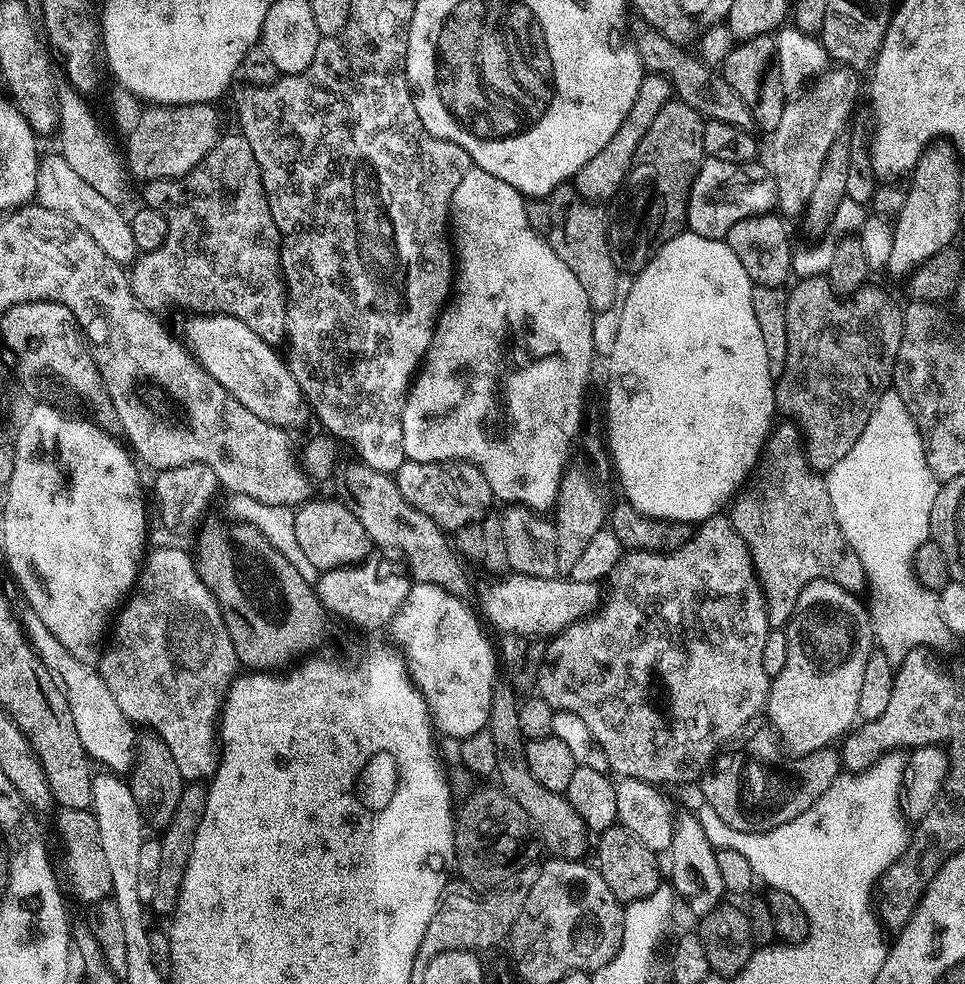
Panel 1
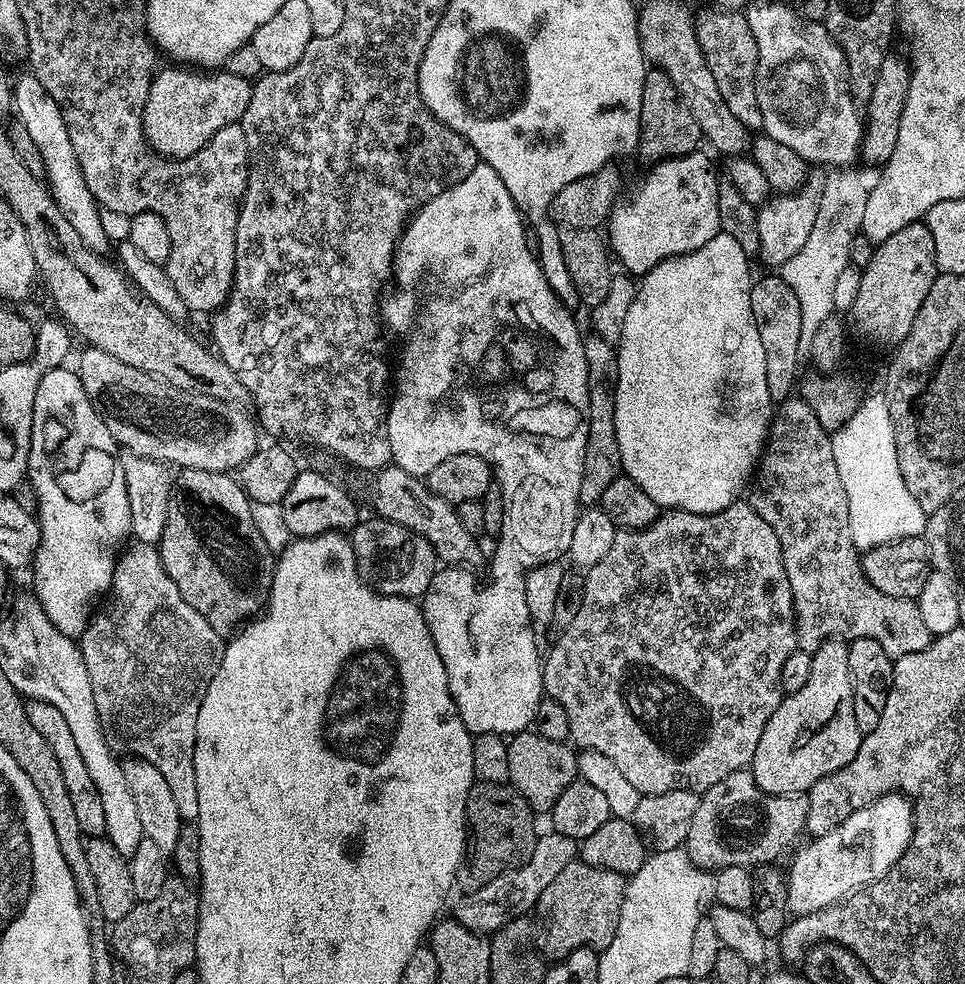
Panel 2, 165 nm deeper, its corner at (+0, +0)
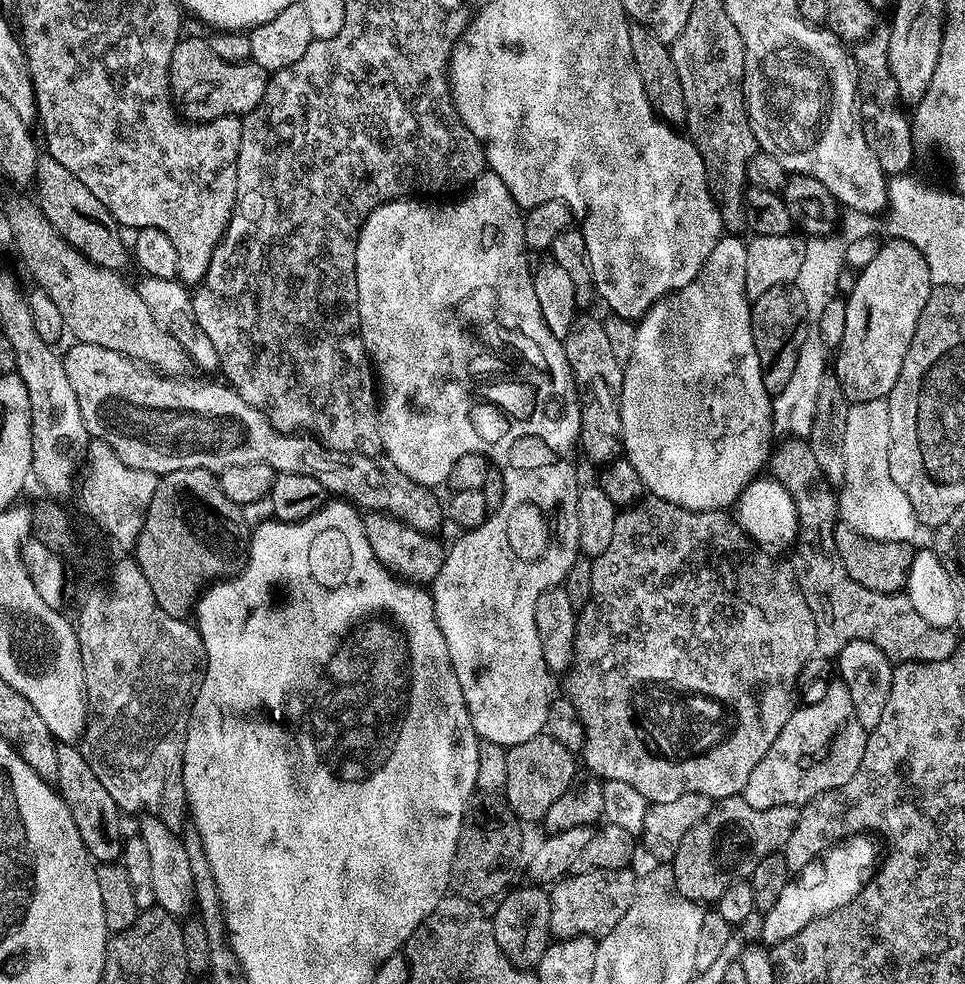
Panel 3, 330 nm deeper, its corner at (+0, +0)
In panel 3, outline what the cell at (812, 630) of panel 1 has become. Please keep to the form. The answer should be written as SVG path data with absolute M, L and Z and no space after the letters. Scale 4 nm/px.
M839 682L823 685L824 693L817 700L797 707L758 766L750 774L743 797L755 808L773 808L775 804L803 806L821 794L843 788L858 770L866 750L868 733L854 714L850 690Z

